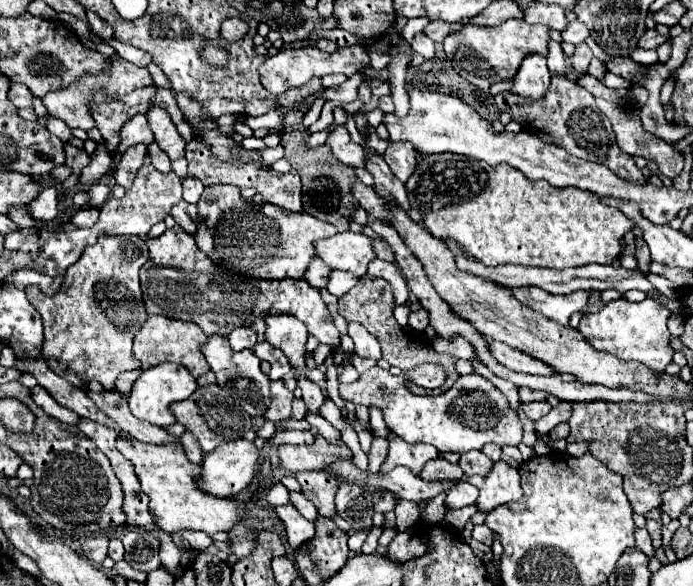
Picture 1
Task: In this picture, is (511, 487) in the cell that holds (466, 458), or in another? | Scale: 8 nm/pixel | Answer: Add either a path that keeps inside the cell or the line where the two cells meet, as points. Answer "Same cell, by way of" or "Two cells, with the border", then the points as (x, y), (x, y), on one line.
Two cells, with the border (469, 478), (476, 474), (486, 475), (491, 470), (493, 463)

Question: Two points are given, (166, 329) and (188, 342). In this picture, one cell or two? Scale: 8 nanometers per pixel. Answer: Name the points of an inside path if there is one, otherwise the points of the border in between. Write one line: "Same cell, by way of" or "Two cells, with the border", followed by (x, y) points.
Same cell, by way of (176, 334)

